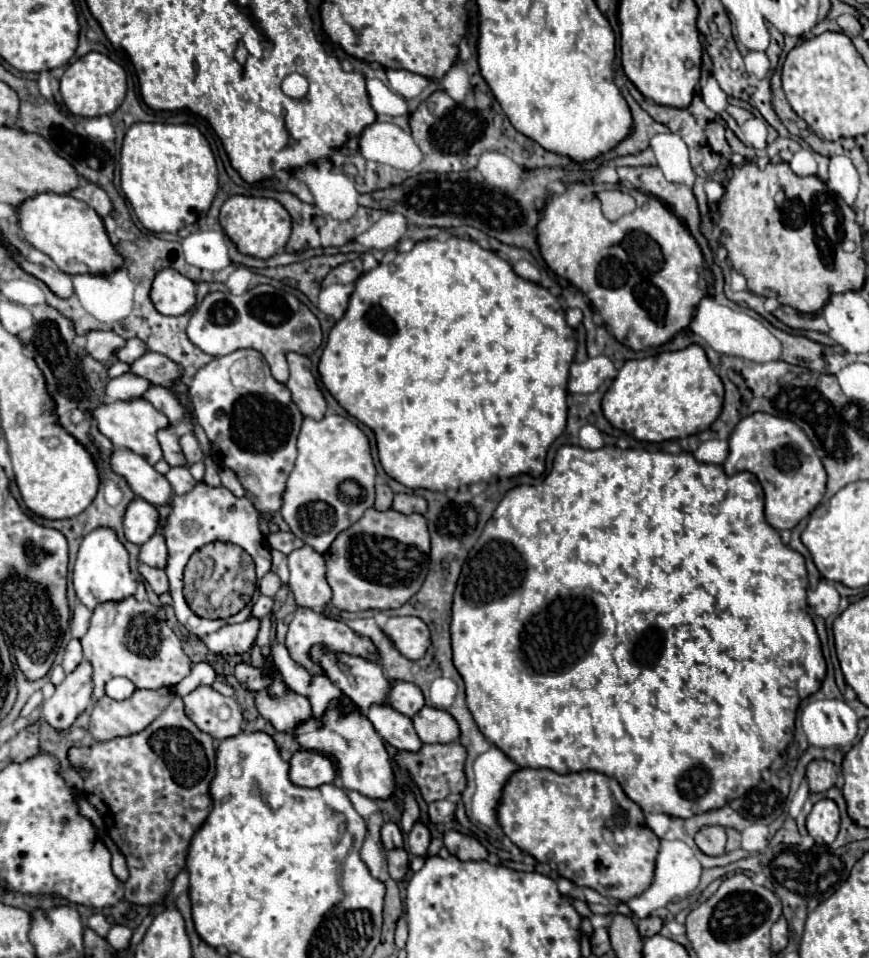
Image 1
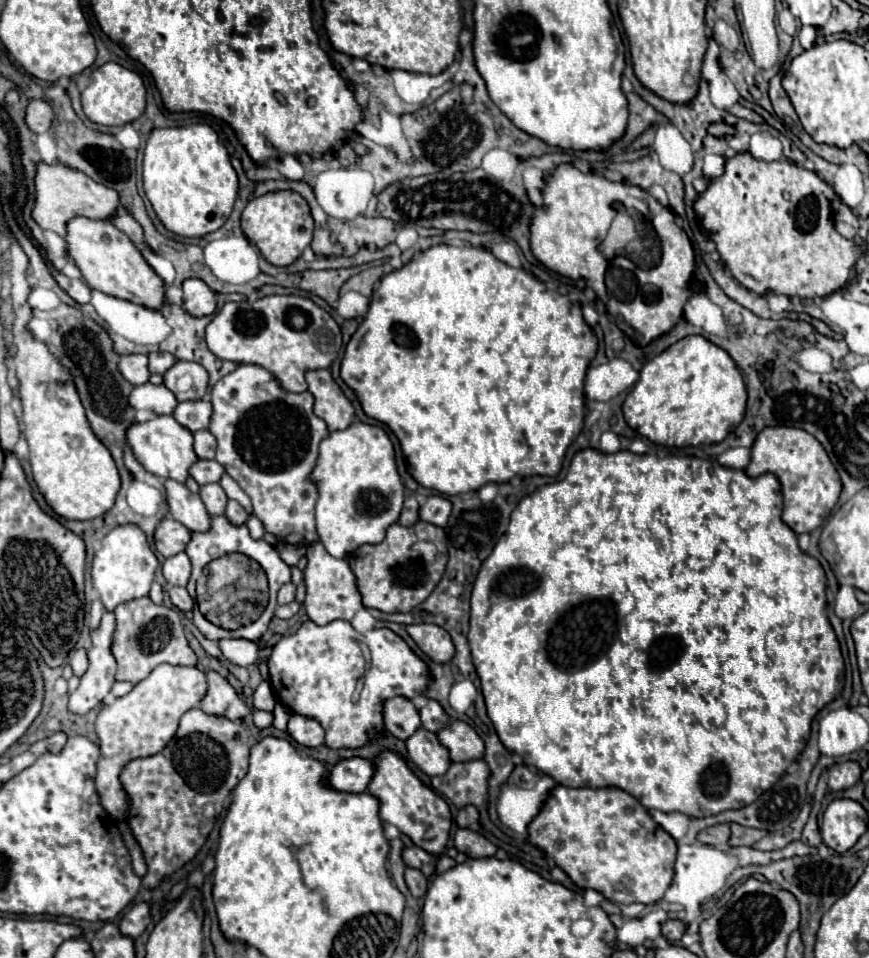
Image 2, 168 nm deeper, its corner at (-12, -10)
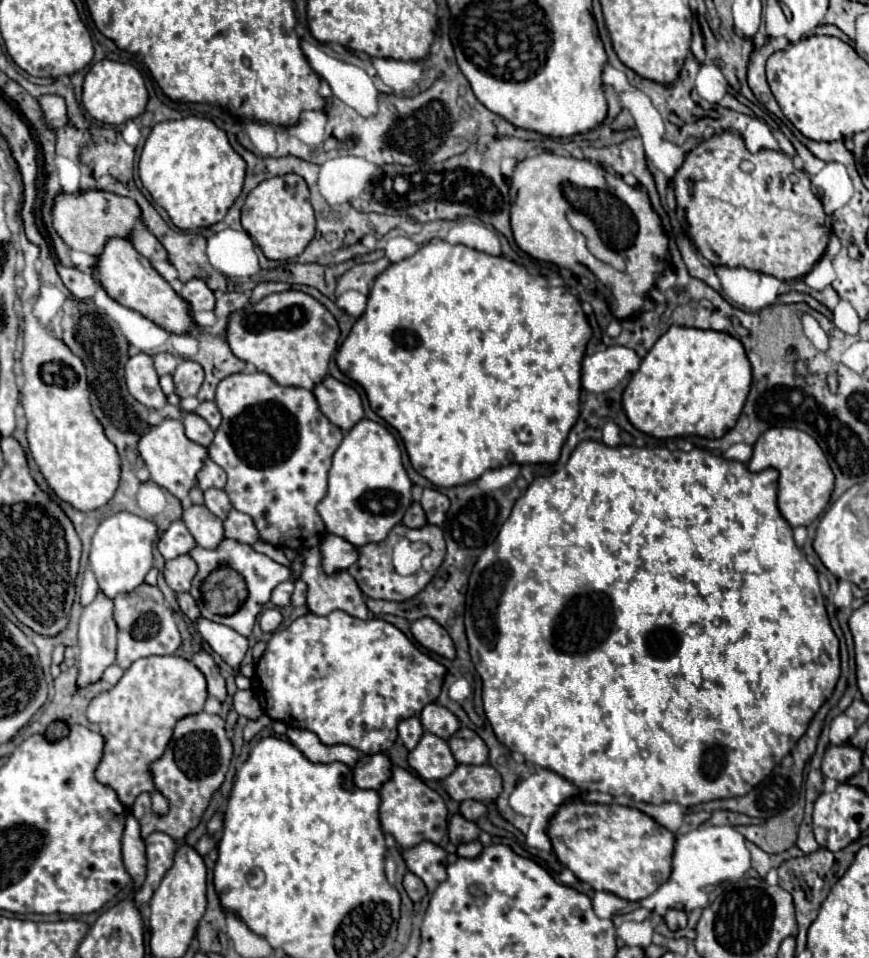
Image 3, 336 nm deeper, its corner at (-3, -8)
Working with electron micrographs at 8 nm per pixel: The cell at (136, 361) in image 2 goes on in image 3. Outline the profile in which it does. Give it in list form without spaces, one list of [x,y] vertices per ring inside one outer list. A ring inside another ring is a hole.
[[[148,354],[130,356],[124,368],[126,386],[130,394],[146,406],[160,410],[166,404],[166,396],[158,386],[158,374],[152,366],[152,358]]]

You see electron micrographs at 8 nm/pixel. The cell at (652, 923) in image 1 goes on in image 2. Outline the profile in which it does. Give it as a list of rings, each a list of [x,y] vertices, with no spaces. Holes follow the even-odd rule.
[[[667,920],[663,924],[663,936],[669,940],[669,942],[677,942],[681,940],[681,936],[685,934],[687,926],[681,922],[681,920]]]

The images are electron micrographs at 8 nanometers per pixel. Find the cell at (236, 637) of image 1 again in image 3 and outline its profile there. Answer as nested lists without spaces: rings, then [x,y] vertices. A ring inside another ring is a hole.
[[[334,610],[328,616],[304,614],[288,628],[276,630],[256,664],[256,690],[252,692],[264,714],[314,732],[322,744],[346,744],[364,754],[378,754],[394,744],[400,720],[418,716],[428,702],[436,702],[444,672],[442,664],[422,654],[396,626],[378,618],[358,620]]]

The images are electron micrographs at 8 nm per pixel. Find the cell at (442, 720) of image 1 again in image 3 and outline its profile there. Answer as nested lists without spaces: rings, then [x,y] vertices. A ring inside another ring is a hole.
[[[460,730],[448,742],[458,764],[484,764],[488,760],[488,748],[474,730]]]

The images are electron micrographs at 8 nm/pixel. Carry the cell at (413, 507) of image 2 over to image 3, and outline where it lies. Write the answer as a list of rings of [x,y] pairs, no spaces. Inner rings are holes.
[[[412,502],[410,508],[406,510],[404,518],[402,518],[402,524],[406,524],[408,528],[422,528],[426,524],[426,518],[424,518],[424,510],[418,502]]]

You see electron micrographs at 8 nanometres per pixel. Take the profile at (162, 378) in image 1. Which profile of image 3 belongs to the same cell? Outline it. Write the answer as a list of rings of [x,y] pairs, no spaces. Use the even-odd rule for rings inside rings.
[[[180,360],[178,368],[172,374],[172,380],[174,380],[174,392],[180,398],[196,396],[202,386],[202,380],[204,380],[204,370],[198,362]]]

